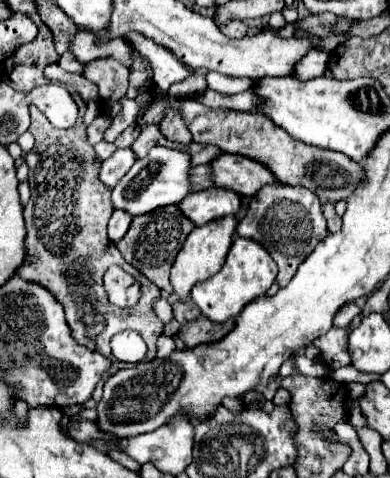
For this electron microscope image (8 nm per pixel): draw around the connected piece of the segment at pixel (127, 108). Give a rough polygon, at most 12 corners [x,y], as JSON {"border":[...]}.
{"border":[[122,97],[122,110],[112,119],[103,140],[113,143],[136,123],[139,107]]}

